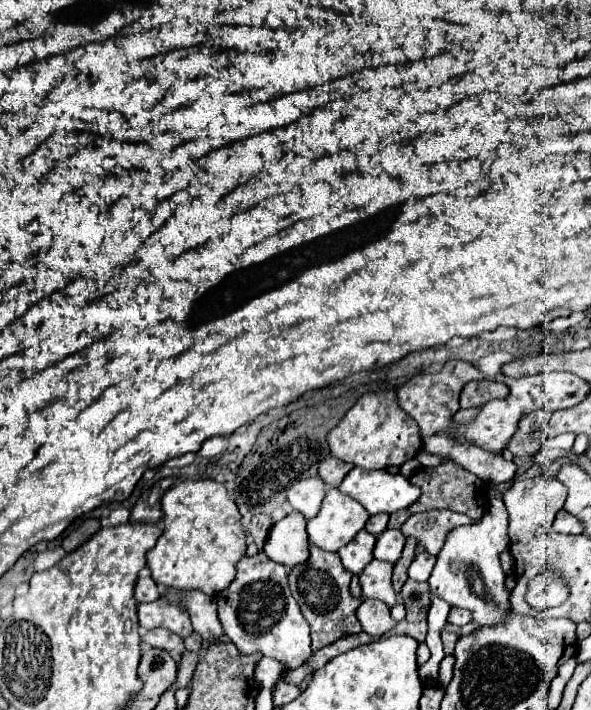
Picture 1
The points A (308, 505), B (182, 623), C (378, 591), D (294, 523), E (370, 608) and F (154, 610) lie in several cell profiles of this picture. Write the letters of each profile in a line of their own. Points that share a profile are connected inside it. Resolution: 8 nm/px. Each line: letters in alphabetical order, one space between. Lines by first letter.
A
B F
C
D
E

